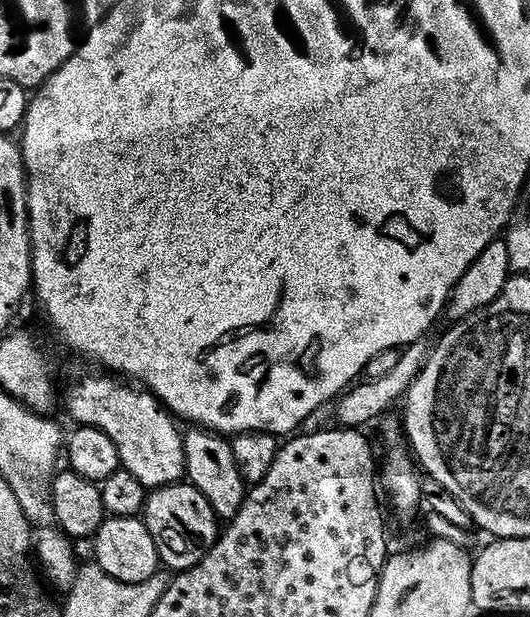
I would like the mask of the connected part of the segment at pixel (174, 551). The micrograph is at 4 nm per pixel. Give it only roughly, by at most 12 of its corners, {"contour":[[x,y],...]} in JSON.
{"contour":[[189,482],[153,489],[140,516],[170,570],[200,562],[220,517]]}

